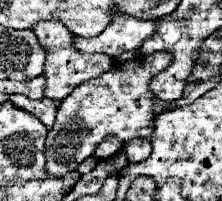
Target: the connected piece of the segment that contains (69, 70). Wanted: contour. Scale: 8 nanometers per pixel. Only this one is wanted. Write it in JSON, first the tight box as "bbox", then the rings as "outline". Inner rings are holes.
{"bbox":[32,19,114,101],"outline":[[[56,19],[40,21],[40,23],[36,23],[36,27],[32,27],[32,31],[36,33],[40,45],[46,47],[46,51],[48,51],[46,67],[44,67],[44,77],[46,77],[44,97],[48,97],[48,99],[52,99],[52,101],[62,101],[62,99],[66,99],[66,97],[74,91],[74,87],[78,87],[80,83],[84,83],[84,81],[88,81],[88,79],[100,77],[102,71],[108,71],[108,69],[114,65],[114,61],[112,61],[108,55],[102,55],[102,53],[88,55],[88,53],[76,51],[74,45],[72,45],[74,35],[64,27],[64,23],[58,23]]]}

